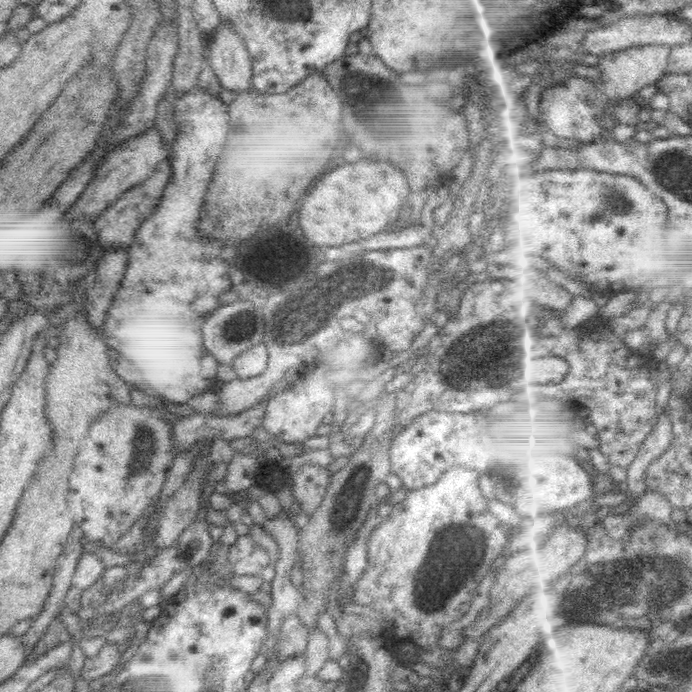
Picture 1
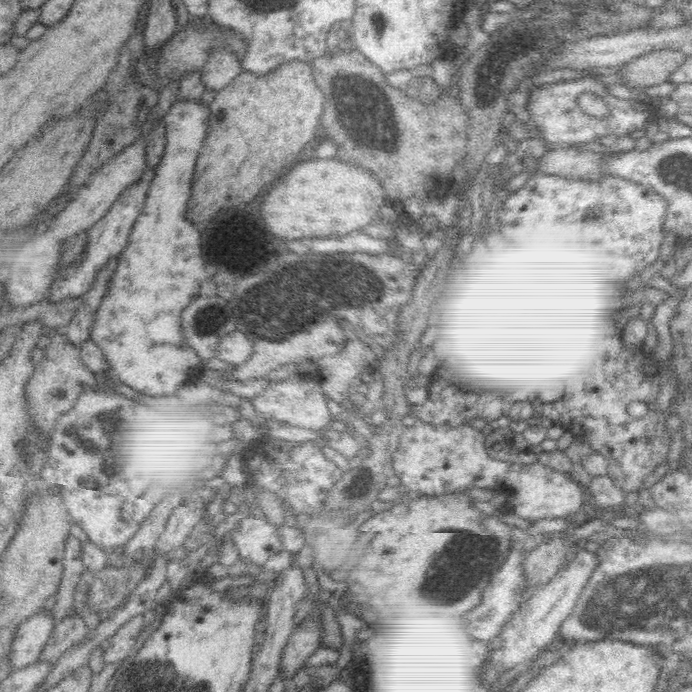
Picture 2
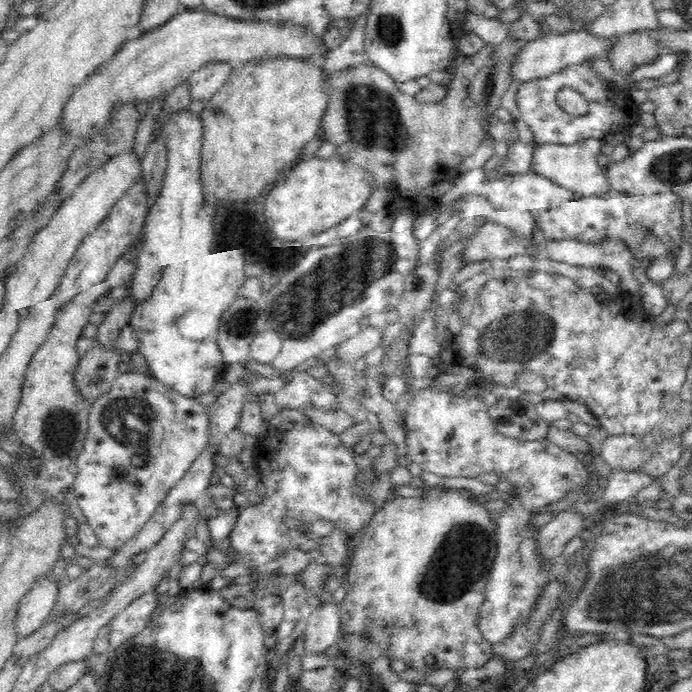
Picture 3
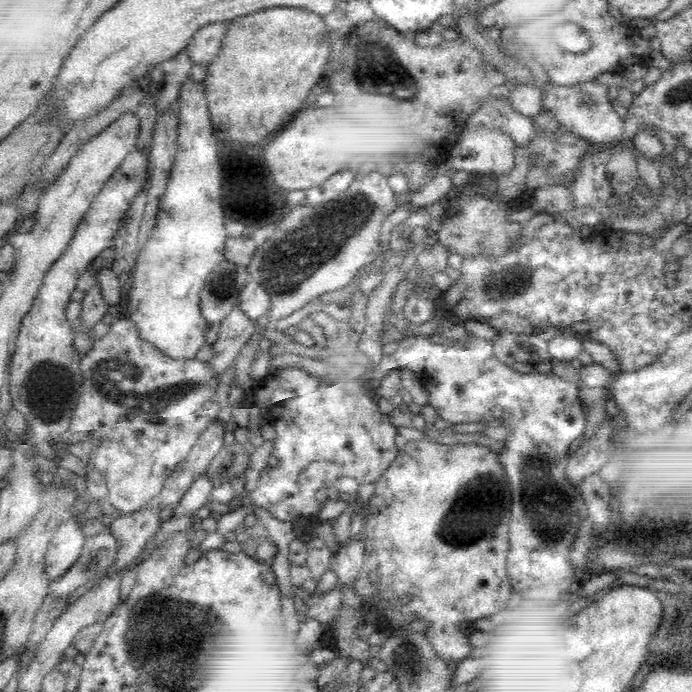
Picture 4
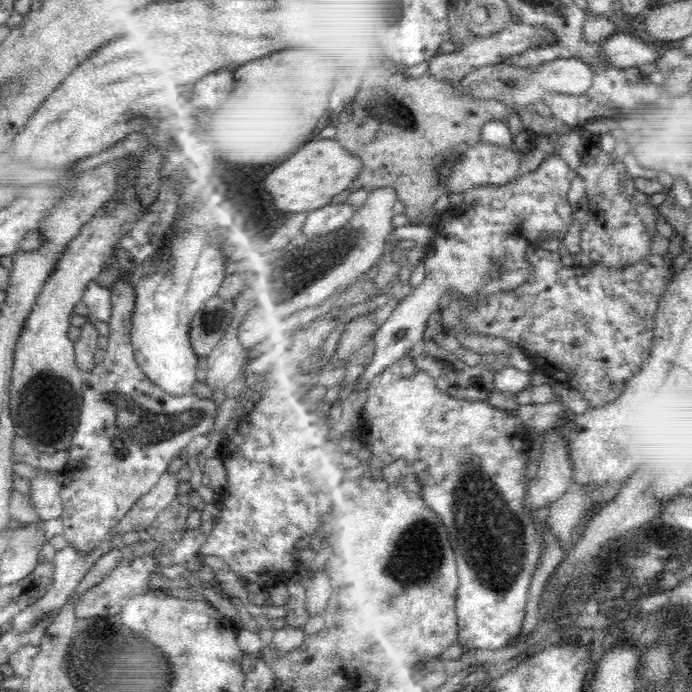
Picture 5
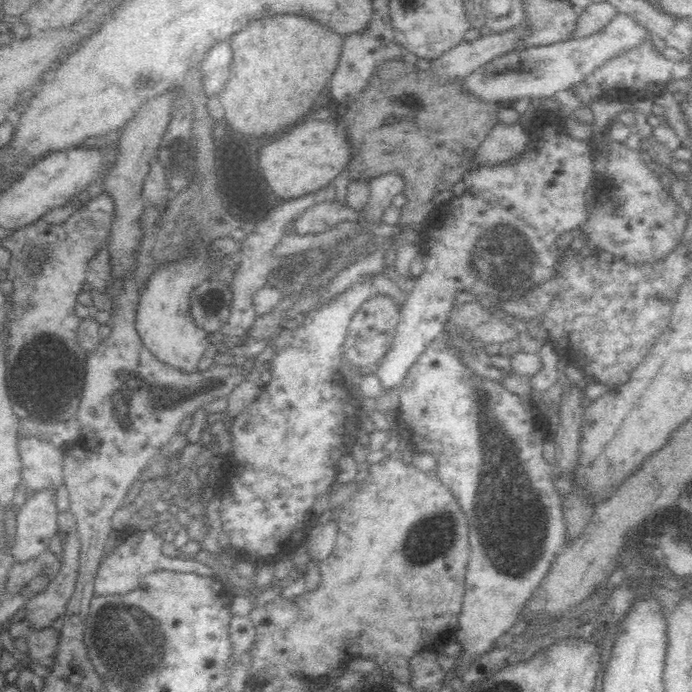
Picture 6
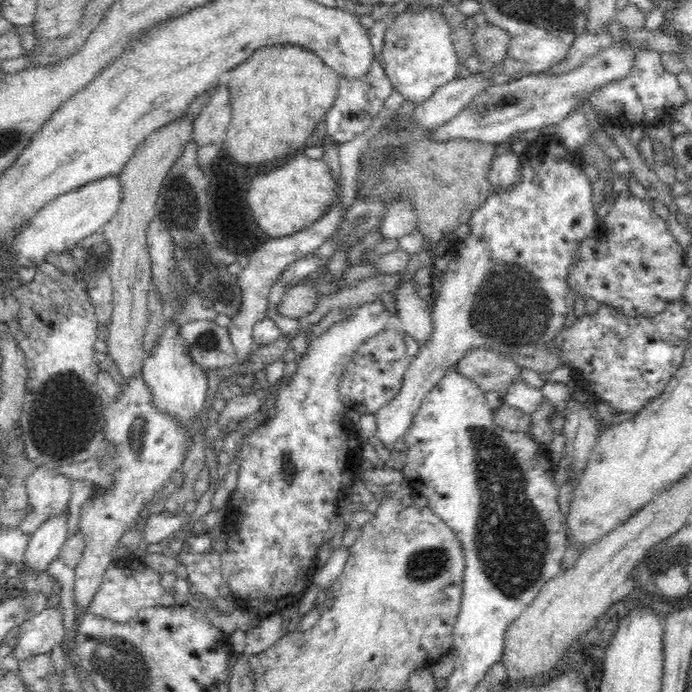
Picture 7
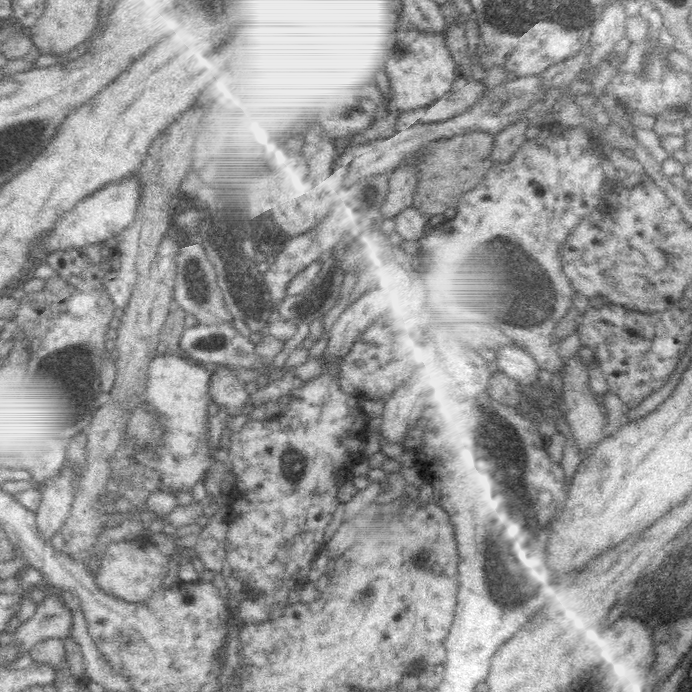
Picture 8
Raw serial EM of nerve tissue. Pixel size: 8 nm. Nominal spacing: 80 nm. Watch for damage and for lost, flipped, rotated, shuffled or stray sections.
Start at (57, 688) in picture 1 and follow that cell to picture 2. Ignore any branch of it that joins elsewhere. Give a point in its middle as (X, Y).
(70, 690)

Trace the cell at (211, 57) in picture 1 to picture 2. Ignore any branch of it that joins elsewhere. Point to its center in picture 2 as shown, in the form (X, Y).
(222, 68)

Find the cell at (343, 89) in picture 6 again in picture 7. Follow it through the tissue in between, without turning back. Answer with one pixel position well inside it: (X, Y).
(357, 103)

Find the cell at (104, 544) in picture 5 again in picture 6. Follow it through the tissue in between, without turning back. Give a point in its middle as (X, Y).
(42, 610)

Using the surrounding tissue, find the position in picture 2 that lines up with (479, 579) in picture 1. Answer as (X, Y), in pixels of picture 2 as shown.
(494, 576)

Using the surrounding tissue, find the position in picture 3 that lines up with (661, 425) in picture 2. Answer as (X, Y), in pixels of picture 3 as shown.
(685, 411)

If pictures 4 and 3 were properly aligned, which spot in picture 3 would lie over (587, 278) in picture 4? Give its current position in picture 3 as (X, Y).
(602, 333)

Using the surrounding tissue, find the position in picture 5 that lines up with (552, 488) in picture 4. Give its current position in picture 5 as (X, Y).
(497, 529)

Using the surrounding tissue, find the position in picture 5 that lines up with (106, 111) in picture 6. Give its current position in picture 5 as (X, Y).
(91, 140)

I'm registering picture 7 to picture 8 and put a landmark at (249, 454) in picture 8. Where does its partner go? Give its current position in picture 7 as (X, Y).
(245, 464)

